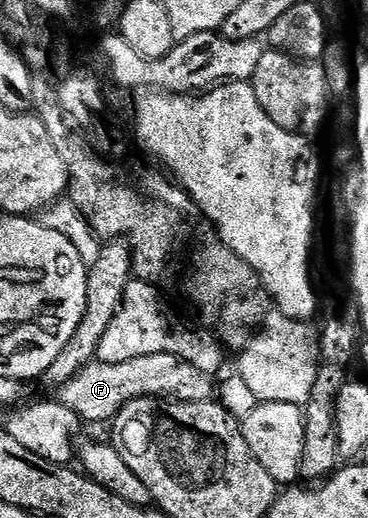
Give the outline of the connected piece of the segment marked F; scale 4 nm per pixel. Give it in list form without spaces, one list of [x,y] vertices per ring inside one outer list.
[[[148,353],[119,363],[95,361],[80,369],[80,373],[73,375],[56,391],[57,402],[74,410],[86,425],[109,424],[128,401],[136,399],[176,397],[180,403],[209,403],[215,395],[216,383],[211,375],[200,373],[200,369],[172,353]]]

